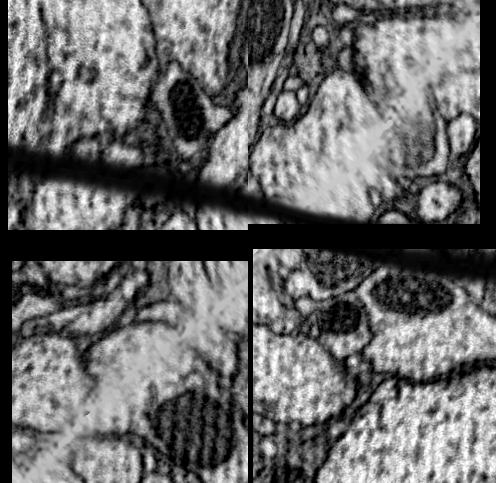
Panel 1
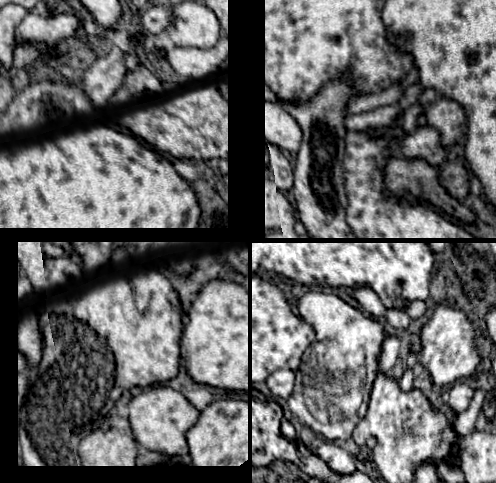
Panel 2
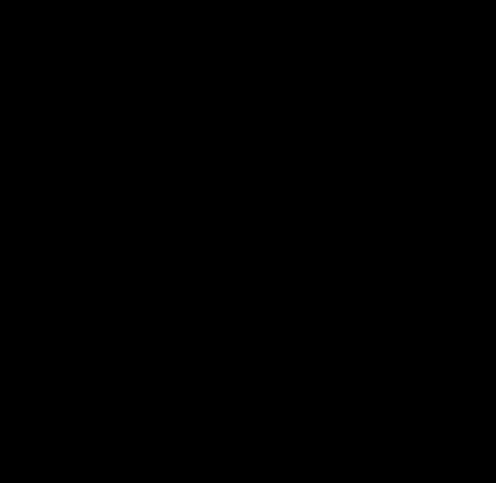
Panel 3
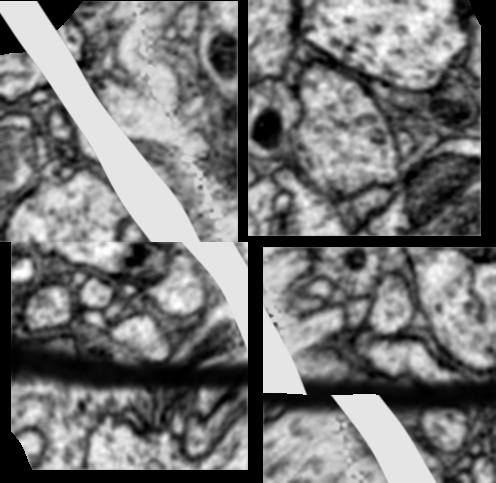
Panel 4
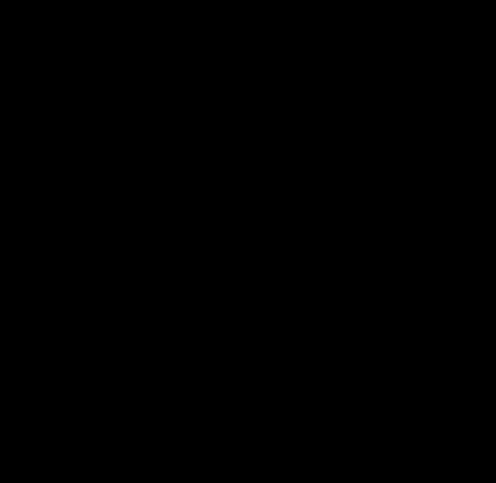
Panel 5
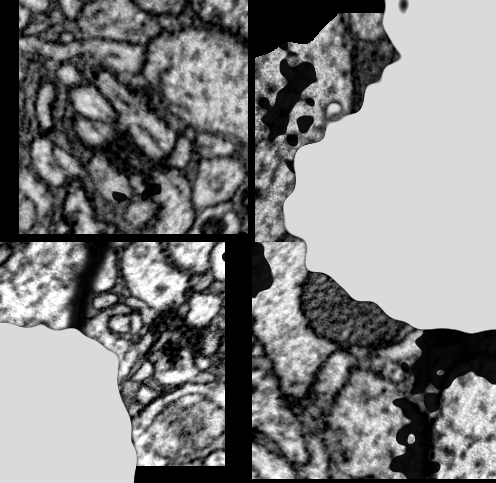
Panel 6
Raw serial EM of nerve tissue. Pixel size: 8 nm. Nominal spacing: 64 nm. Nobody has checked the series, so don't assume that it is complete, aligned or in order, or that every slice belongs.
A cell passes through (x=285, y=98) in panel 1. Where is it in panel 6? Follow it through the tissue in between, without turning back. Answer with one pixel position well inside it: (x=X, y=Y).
(x=119, y=322)

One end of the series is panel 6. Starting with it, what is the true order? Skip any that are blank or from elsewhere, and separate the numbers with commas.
6, 2, 4, 1

